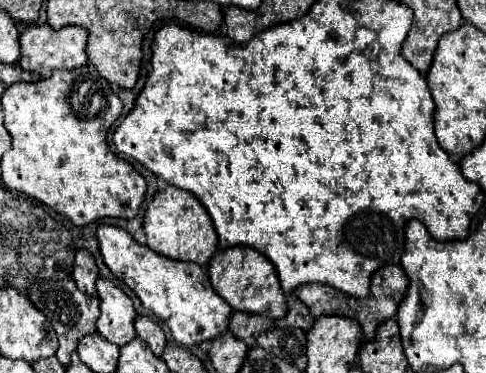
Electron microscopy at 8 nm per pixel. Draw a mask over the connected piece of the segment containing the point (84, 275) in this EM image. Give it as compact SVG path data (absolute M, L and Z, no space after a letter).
M80 249L76 253L76 267L72 271L72 277L78 285L80 291L84 291L86 295L96 295L96 279L98 279L98 267L96 267L96 261L94 257Z

